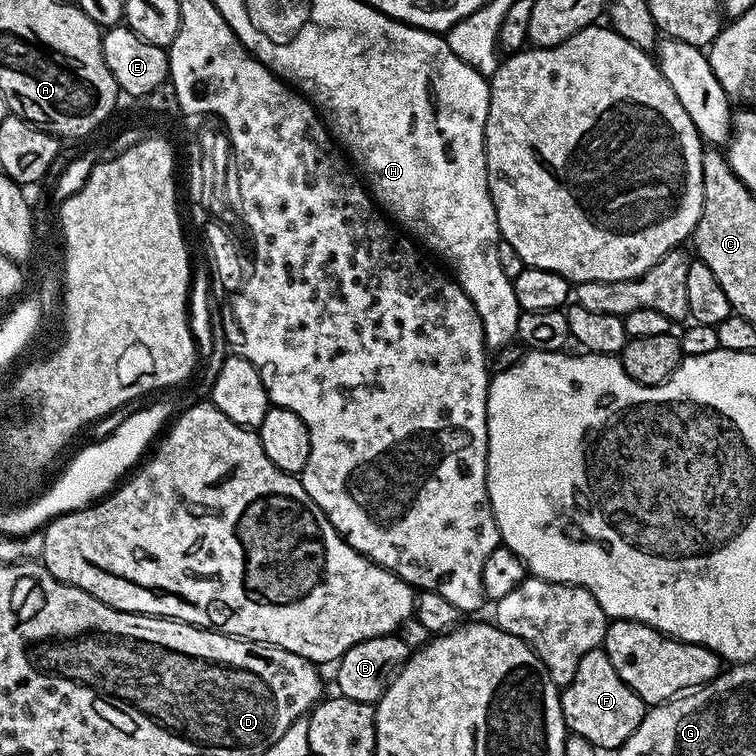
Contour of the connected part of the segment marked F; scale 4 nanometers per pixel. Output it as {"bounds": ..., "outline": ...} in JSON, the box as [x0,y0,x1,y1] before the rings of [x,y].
{"bounds":[560,647,646,750],"outline":[[[603,647],[590,650],[582,662],[578,662],[578,670],[574,670],[574,678],[563,685],[560,692],[560,705],[564,715],[565,729],[571,735],[586,738],[597,750],[612,748],[618,750],[638,730],[646,711],[646,705],[622,678],[618,678],[618,670],[610,663],[610,658]]]}

